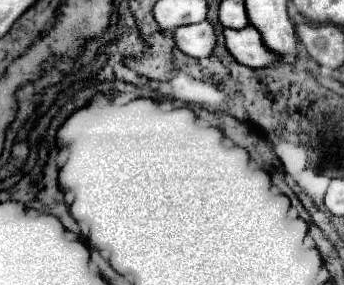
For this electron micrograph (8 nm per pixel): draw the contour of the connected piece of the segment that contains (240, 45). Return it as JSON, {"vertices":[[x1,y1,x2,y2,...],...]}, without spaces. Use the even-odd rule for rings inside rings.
{"vertices":[[246,27,246,29,224,29,224,37,226,37,226,47,228,51,238,59,238,63,248,65,248,67,268,67,270,63,278,61,280,57,276,53,272,53,262,37,260,31,256,31,256,27]]}

